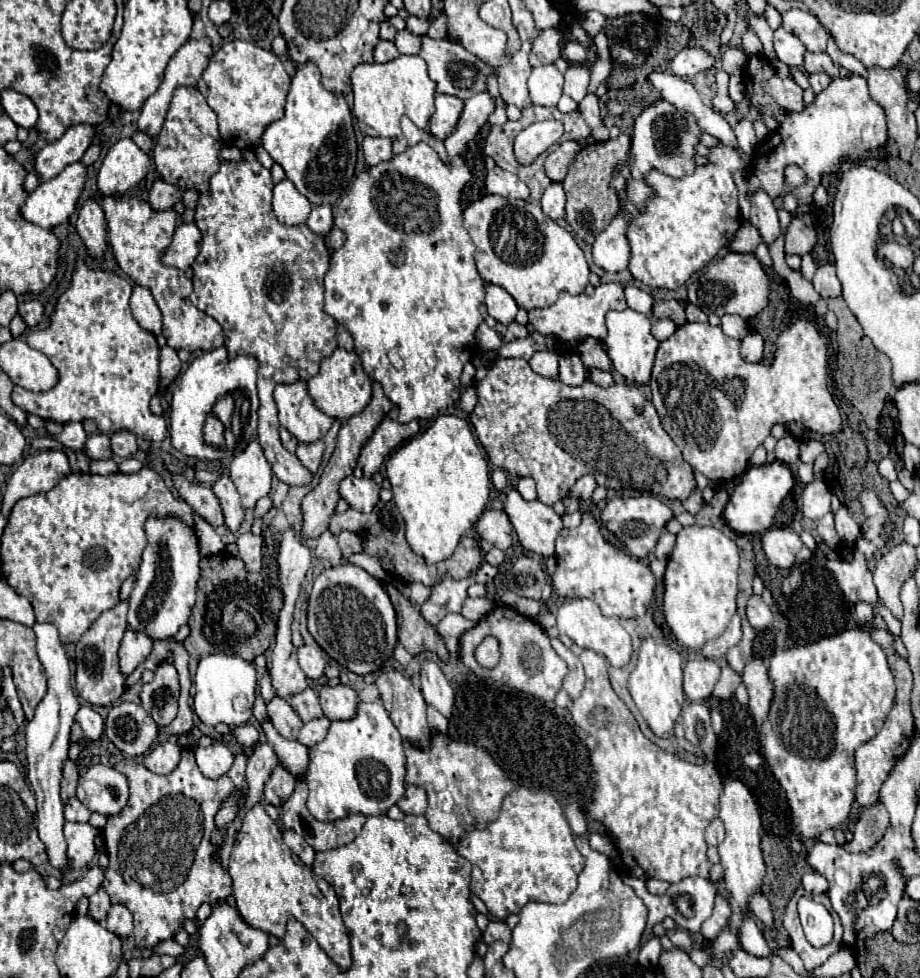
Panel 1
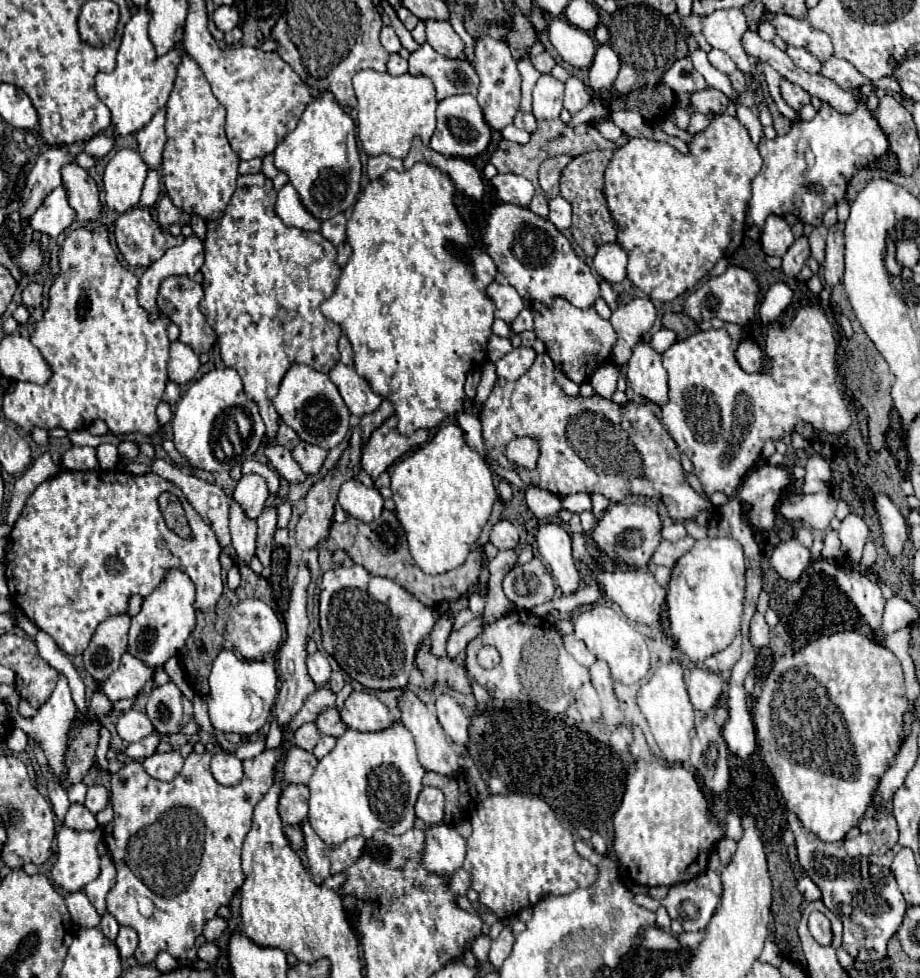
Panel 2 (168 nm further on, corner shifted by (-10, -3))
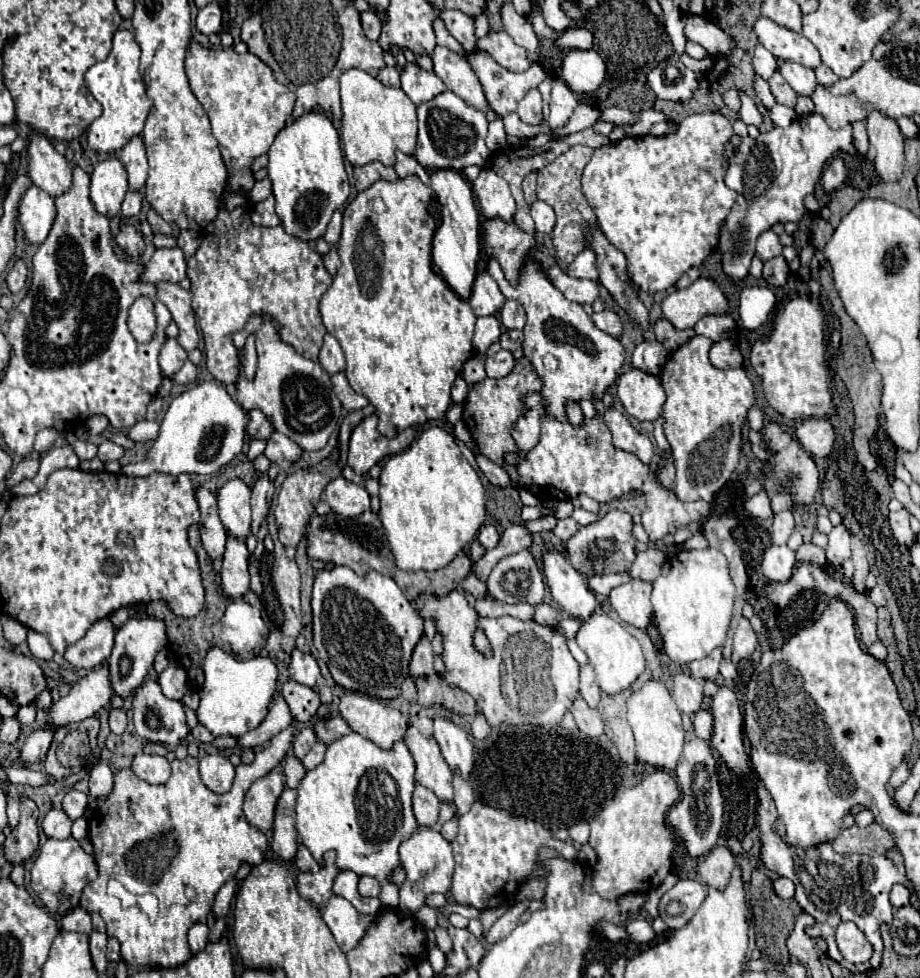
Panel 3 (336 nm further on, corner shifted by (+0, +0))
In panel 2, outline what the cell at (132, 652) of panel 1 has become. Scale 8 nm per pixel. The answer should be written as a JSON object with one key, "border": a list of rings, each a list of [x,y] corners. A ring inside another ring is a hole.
{"border":[[[126,652],[122,656],[120,668],[112,672],[106,682],[100,682],[98,690],[106,694],[106,698],[112,702],[122,698],[136,698],[150,676],[152,676],[152,670],[142,662],[136,662],[136,658],[132,658]]]}

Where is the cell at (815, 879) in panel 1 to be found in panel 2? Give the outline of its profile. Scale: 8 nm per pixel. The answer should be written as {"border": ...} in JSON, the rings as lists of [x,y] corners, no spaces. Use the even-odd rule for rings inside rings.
{"border":[[[802,876],[798,880],[798,892],[806,898],[806,900],[820,900],[820,888],[808,878],[808,876]]]}

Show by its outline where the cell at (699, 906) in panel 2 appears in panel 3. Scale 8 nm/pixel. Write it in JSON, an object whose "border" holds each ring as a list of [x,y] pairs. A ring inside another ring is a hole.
{"border":[[[680,879],[660,901],[658,911],[668,929],[682,929],[706,899],[706,885],[694,879]]]}

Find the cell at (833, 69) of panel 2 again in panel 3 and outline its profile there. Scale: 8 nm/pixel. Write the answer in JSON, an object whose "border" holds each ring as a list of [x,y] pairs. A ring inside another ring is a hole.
{"border":[[[818,65],[814,71],[816,71],[816,79],[818,79],[820,85],[834,85],[834,83],[840,79],[840,77],[834,75],[834,71],[830,71],[830,67],[826,67],[826,65]]]}

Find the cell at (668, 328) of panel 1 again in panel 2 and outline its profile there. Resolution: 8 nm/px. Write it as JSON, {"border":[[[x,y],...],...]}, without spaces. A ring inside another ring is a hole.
{"border":[[[660,328],[658,332],[652,334],[652,338],[650,338],[648,344],[650,344],[658,354],[664,354],[674,342],[676,342],[676,334],[672,334],[672,330]]]}

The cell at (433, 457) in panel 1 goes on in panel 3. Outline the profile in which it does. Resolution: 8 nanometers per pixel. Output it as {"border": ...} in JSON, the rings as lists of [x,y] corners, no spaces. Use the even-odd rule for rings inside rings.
{"border":[[[430,427],[406,451],[392,455],[384,463],[378,515],[396,565],[404,571],[442,569],[474,541],[486,517],[484,485],[450,431]]]}

